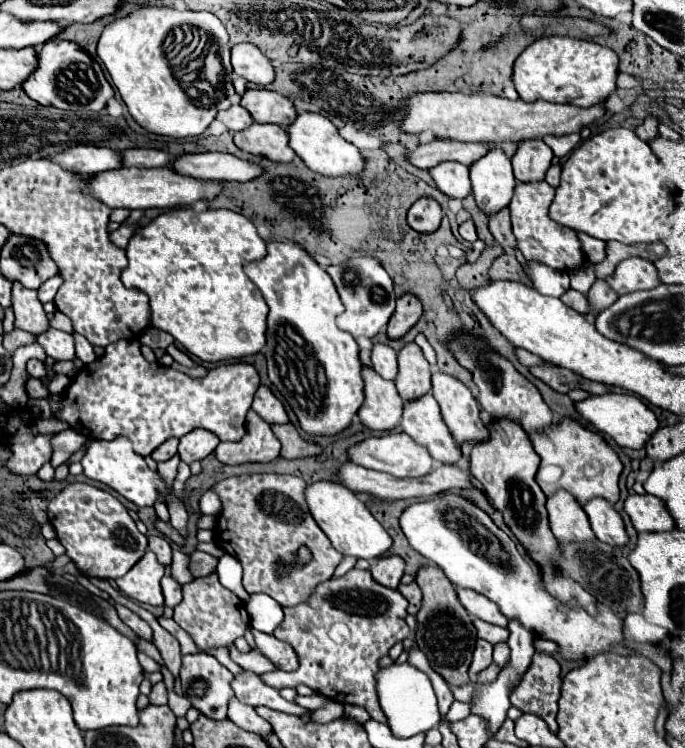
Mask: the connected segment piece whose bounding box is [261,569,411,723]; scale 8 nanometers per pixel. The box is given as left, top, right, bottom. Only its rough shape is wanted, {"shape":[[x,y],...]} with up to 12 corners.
{"shape":[[351,569],[283,607],[273,635],[337,703],[377,703],[379,659],[411,633],[407,601]]}

